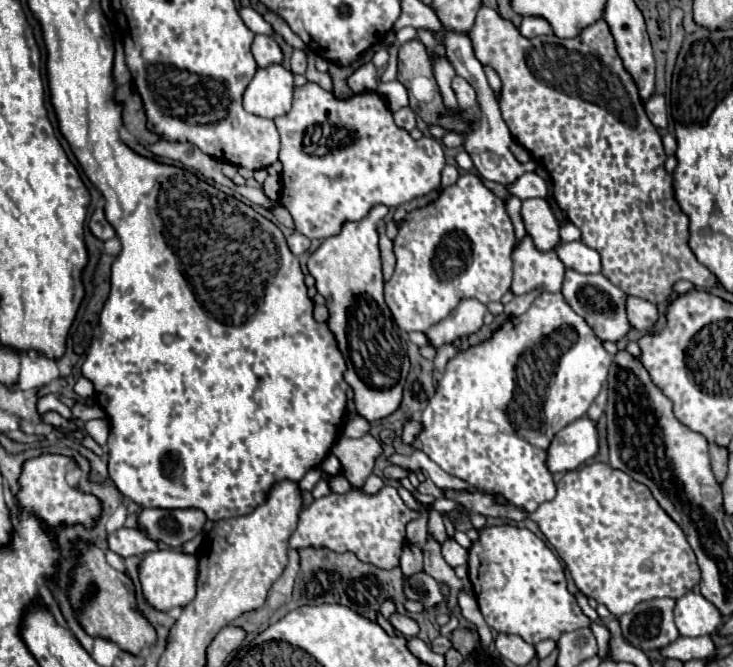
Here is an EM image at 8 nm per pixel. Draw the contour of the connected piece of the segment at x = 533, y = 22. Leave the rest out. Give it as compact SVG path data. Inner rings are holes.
M525 17L519 25L519 33L527 39L531 37L537 37L537 35L547 35L551 33L551 27L547 25L547 21L539 19L539 17Z

